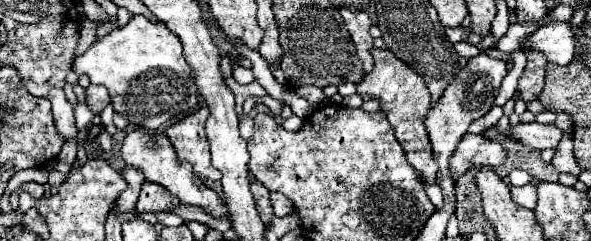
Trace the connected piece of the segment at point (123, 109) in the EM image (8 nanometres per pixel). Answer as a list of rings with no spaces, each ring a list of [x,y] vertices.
[[[133,16],[125,26],[111,30],[101,40],[95,40],[81,56],[73,58],[73,70],[89,76],[91,84],[103,84],[109,90],[113,110],[125,116],[133,126],[145,130],[157,130],[171,122],[175,116],[191,112],[199,106],[199,94],[195,90],[195,78],[189,64],[183,58],[179,38],[163,24],[153,24],[145,16]]]

